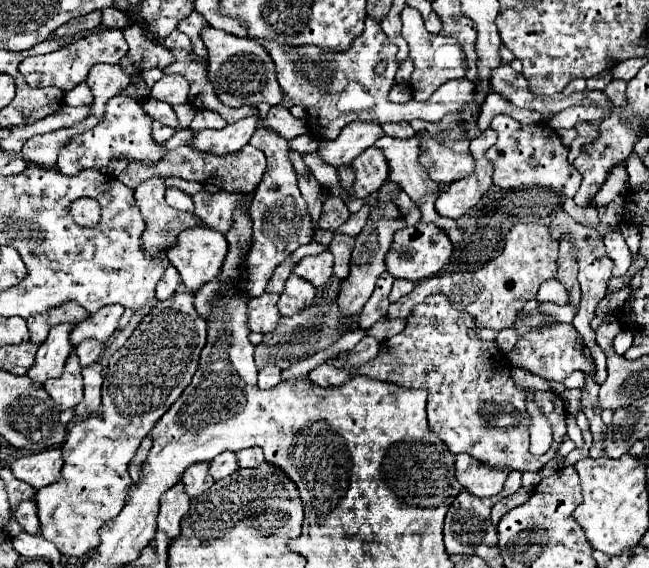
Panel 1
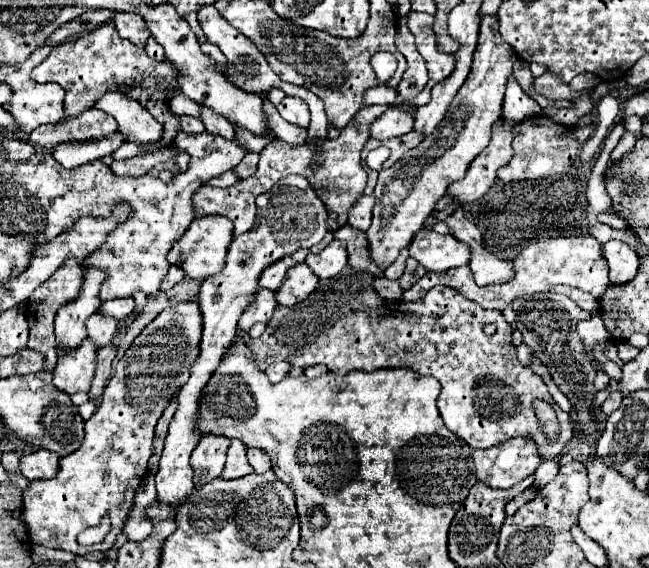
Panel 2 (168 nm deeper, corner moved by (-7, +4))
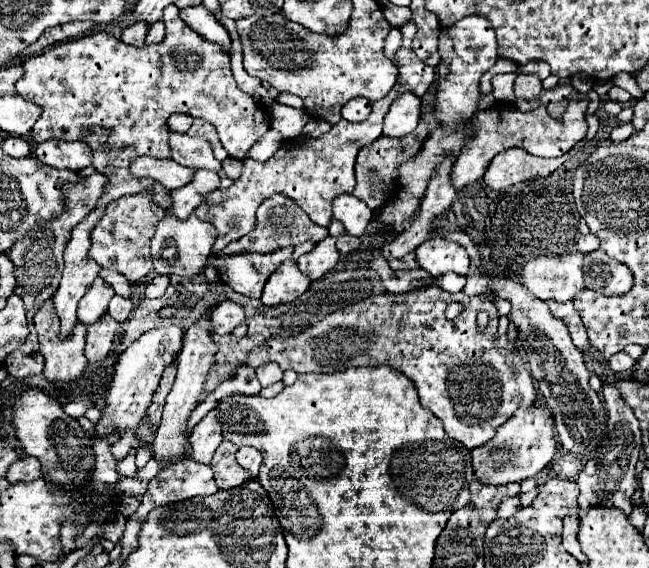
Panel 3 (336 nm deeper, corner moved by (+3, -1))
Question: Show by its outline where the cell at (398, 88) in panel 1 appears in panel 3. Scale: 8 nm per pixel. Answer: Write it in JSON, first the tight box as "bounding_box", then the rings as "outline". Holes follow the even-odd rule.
{"bounding_box":[342,97,372,121],"outline":[[[354,97],[344,109],[342,109],[342,117],[346,117],[346,121],[364,121],[368,115],[370,115],[370,109],[372,109],[372,101],[366,99],[366,97]]]}

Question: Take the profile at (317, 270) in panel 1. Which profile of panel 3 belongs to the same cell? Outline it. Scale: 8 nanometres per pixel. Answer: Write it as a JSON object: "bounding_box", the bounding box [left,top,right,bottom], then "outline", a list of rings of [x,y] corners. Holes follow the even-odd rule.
{"bounding_box":[298,237,340,281],"outline":[[[326,237],[324,241],[316,243],[316,247],[310,253],[306,253],[304,257],[298,259],[298,267],[308,279],[316,281],[316,279],[324,277],[326,273],[330,273],[336,267],[338,259],[340,259],[340,255],[336,249],[336,239]]]}

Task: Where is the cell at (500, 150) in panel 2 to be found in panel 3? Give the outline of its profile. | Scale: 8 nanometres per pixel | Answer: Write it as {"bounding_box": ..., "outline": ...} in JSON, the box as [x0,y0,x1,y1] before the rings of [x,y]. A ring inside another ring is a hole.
{"bounding_box":[452,97,588,191],"outline":[[[572,97],[570,99],[570,107],[564,113],[564,123],[552,119],[544,107],[538,107],[532,113],[520,113],[516,107],[502,107],[500,103],[496,103],[496,107],[476,113],[474,115],[474,123],[476,127],[476,137],[472,141],[468,141],[468,147],[464,147],[462,155],[456,159],[454,167],[452,167],[452,185],[456,191],[478,183],[482,179],[482,175],[486,173],[490,161],[504,149],[510,147],[524,147],[526,151],[530,151],[532,155],[542,155],[542,157],[560,157],[566,151],[570,151],[584,135],[586,135],[586,107],[588,107],[588,99],[586,97]]]}

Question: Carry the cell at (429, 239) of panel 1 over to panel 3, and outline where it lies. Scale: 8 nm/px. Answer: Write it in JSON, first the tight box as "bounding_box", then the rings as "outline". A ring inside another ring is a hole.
{"bounding_box":[414,237,470,277],"outline":[[[432,237],[424,241],[420,247],[416,247],[414,255],[416,255],[416,263],[432,277],[444,275],[448,271],[466,275],[470,269],[470,257],[466,249],[442,237]]]}

